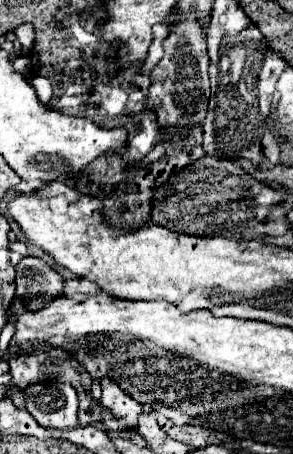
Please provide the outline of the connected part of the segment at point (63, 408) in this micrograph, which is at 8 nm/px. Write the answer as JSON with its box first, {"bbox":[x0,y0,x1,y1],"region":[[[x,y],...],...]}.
{"bbox":[23,382,77,428],"region":[[[35,382],[23,390],[25,410],[45,428],[77,426],[77,392],[63,382]]]}

